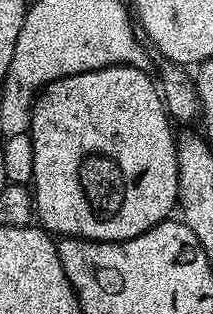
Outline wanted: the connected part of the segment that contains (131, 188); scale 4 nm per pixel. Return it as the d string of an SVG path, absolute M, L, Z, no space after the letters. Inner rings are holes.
M127 65L79 71L77 75L55 79L53 83L49 83L47 87L43 88L42 94L35 100L30 128L34 145L34 173L31 186L34 188L34 215L43 230L55 233L60 237L97 239L99 243L121 243L146 233L151 227L164 222L173 214L172 207L174 211L180 197L178 157L176 156L177 136L172 135L173 124L170 122L170 116L164 106L160 88L154 82L153 76L151 79L146 72L144 67Z

